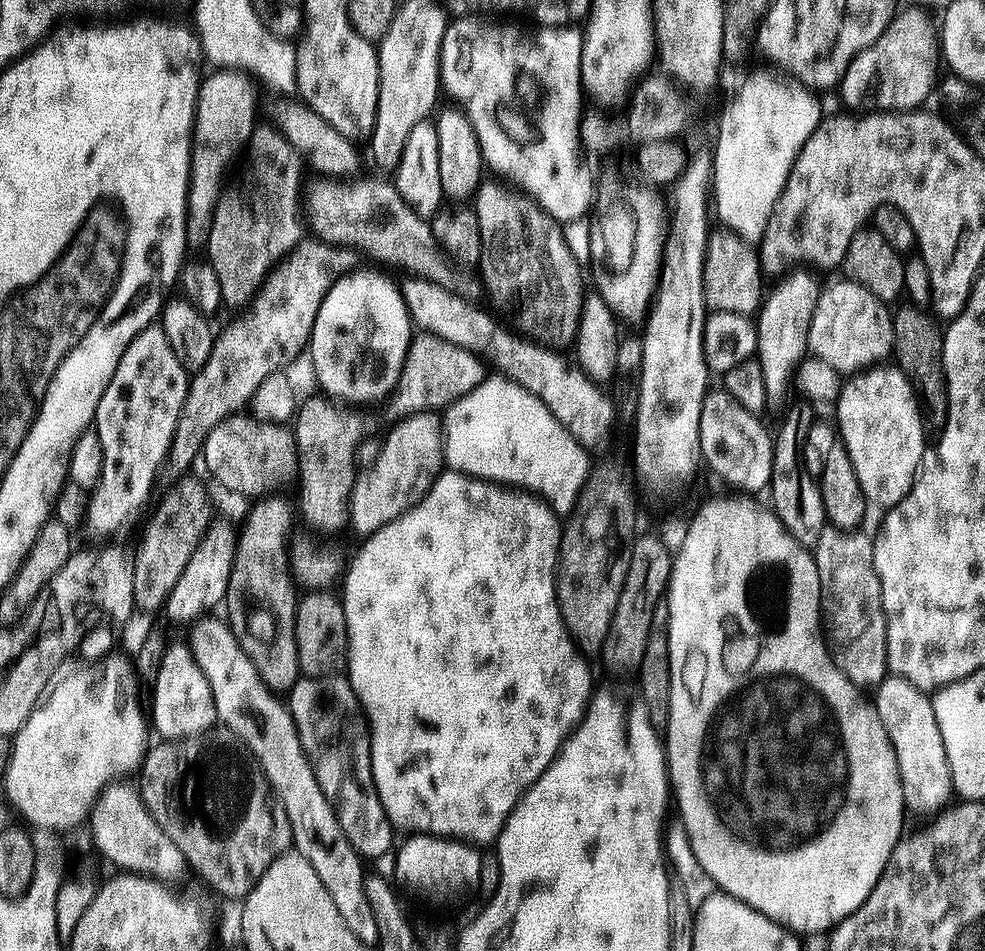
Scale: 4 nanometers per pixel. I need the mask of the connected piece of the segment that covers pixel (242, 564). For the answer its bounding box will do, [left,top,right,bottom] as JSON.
[226,498,298,694]

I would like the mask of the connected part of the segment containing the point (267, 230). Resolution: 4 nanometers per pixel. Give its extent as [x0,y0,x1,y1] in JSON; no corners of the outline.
[206,123,302,305]

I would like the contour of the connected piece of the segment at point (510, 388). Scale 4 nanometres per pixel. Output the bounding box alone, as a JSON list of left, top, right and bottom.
[444,378,590,506]

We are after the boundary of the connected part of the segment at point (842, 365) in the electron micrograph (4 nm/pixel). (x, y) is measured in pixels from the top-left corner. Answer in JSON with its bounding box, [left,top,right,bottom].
[807,278,876,374]

